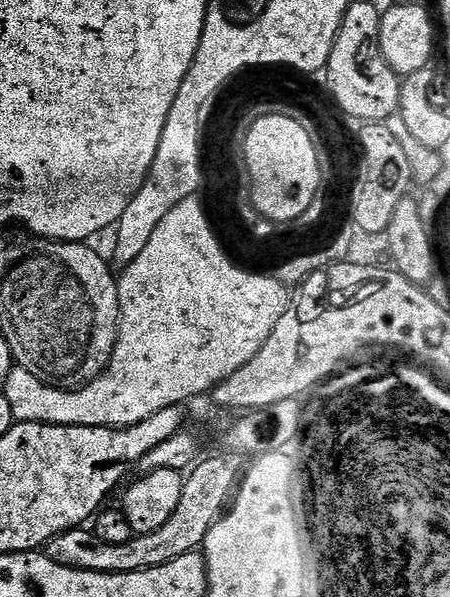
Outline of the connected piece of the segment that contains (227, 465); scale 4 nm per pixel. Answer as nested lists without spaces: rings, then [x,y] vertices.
[[[231,451],[219,452],[217,456],[204,457],[190,469],[186,475],[178,506],[165,524],[157,530],[147,534],[134,535],[131,540],[122,542],[119,545],[102,542],[94,533],[87,528],[68,530],[50,540],[45,548],[47,557],[63,567],[73,568],[79,571],[97,571],[102,574],[124,574],[125,572],[141,571],[145,568],[159,567],[168,563],[169,560],[176,559],[196,551],[202,547],[204,540],[208,536],[209,528],[217,522],[228,505],[230,496],[236,487],[240,474],[246,469],[246,455],[233,453]]]

